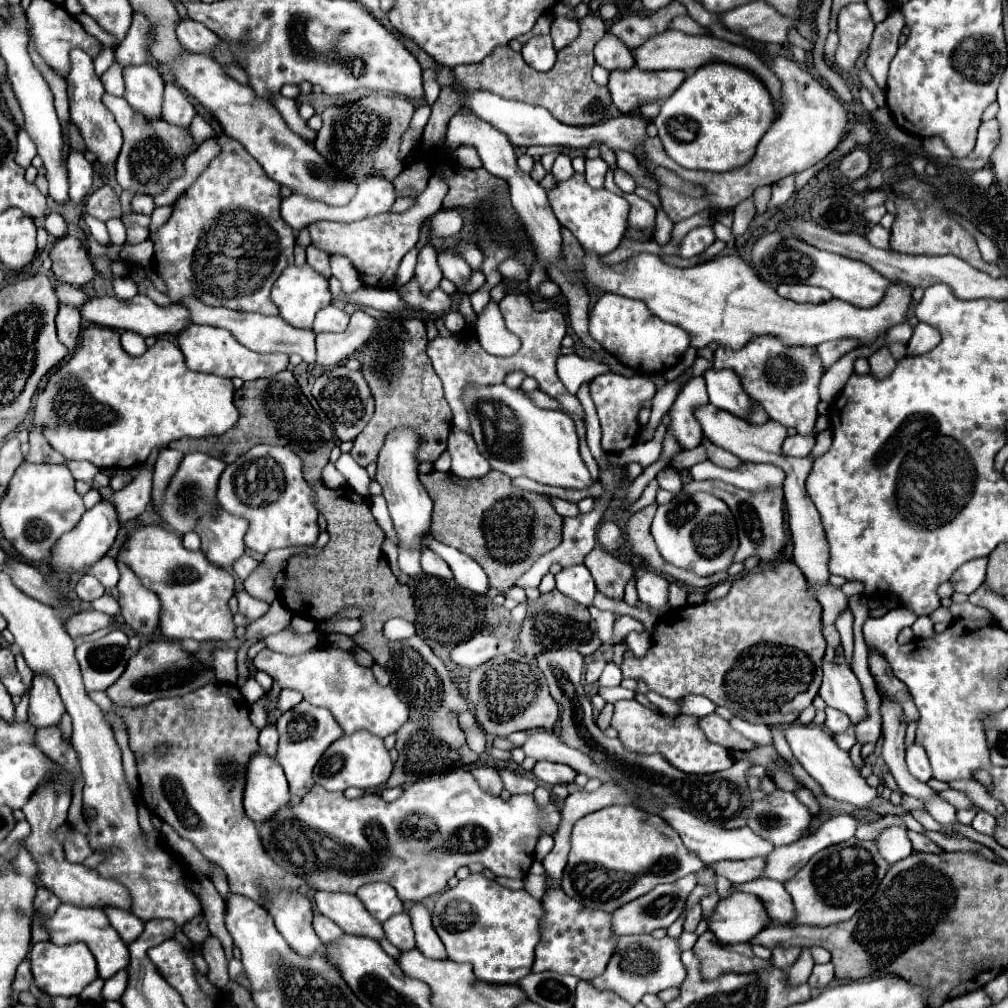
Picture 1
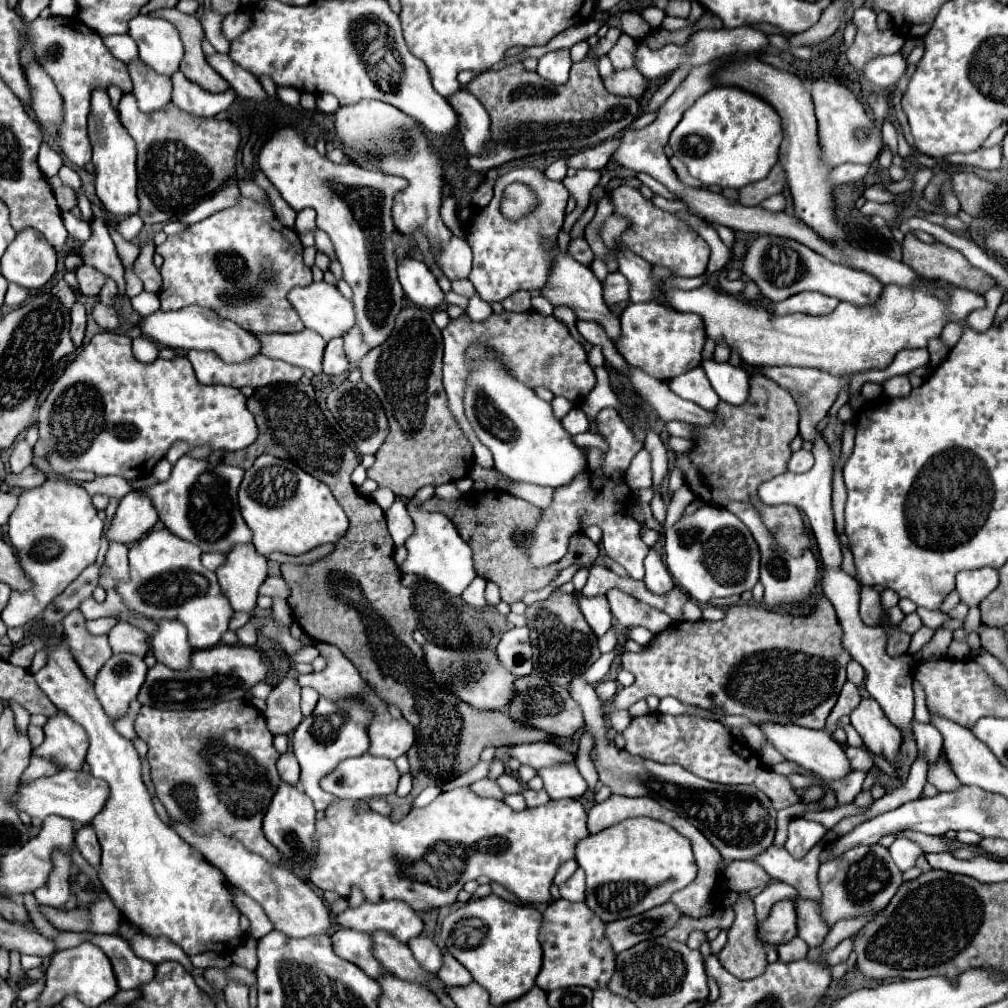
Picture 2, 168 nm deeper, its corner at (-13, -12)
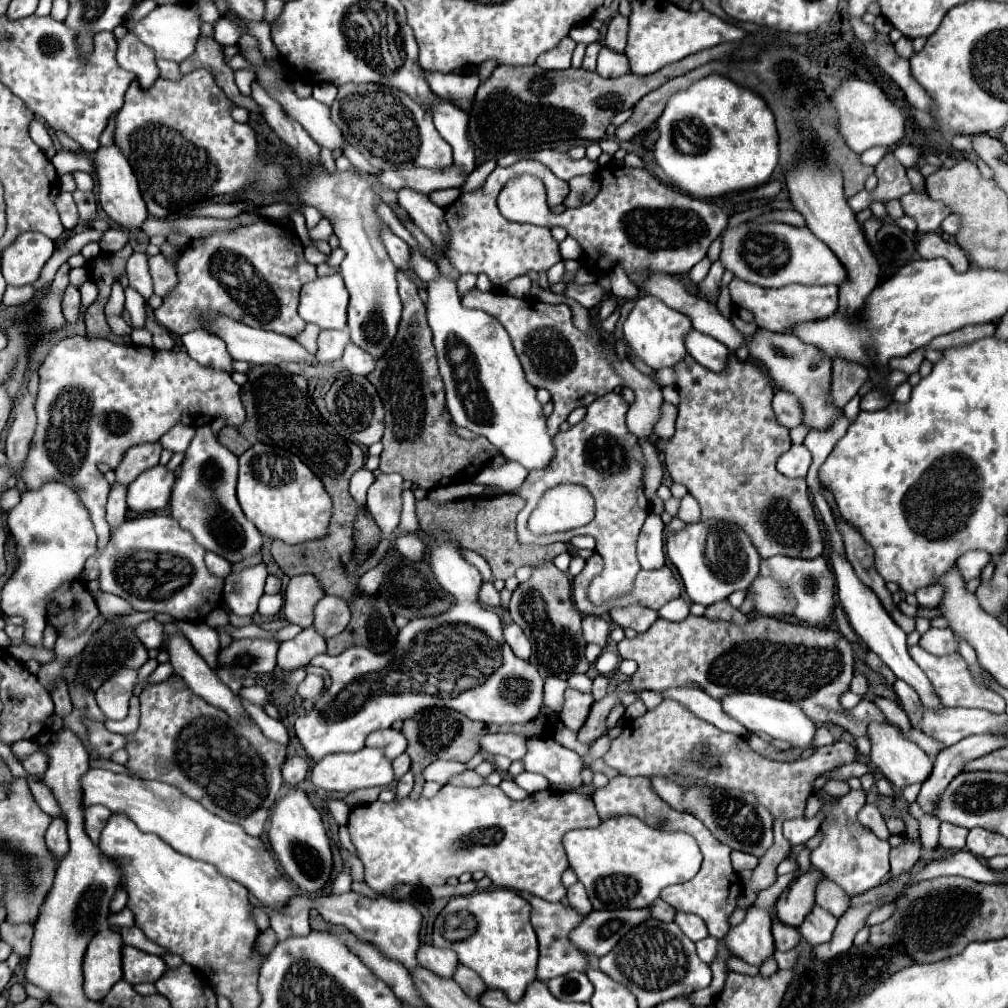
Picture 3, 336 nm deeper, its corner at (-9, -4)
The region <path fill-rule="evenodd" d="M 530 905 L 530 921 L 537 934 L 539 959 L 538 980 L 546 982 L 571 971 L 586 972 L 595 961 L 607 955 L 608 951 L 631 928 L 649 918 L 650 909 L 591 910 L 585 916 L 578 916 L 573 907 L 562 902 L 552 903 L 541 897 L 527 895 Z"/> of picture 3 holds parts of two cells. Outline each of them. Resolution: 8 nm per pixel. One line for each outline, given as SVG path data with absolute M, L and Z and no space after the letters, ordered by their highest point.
M527 895L530 905L530 921L533 930L537 934L539 959L538 959L538 980L546 982L571 971L586 972L589 967L595 965L595 961L586 958L569 941L569 932L582 921L583 916L578 916L573 907L565 906L562 902L552 903L541 897Z
M650 909L591 910L569 932L569 941L586 958L594 961L607 955L608 951L631 928L649 918Z

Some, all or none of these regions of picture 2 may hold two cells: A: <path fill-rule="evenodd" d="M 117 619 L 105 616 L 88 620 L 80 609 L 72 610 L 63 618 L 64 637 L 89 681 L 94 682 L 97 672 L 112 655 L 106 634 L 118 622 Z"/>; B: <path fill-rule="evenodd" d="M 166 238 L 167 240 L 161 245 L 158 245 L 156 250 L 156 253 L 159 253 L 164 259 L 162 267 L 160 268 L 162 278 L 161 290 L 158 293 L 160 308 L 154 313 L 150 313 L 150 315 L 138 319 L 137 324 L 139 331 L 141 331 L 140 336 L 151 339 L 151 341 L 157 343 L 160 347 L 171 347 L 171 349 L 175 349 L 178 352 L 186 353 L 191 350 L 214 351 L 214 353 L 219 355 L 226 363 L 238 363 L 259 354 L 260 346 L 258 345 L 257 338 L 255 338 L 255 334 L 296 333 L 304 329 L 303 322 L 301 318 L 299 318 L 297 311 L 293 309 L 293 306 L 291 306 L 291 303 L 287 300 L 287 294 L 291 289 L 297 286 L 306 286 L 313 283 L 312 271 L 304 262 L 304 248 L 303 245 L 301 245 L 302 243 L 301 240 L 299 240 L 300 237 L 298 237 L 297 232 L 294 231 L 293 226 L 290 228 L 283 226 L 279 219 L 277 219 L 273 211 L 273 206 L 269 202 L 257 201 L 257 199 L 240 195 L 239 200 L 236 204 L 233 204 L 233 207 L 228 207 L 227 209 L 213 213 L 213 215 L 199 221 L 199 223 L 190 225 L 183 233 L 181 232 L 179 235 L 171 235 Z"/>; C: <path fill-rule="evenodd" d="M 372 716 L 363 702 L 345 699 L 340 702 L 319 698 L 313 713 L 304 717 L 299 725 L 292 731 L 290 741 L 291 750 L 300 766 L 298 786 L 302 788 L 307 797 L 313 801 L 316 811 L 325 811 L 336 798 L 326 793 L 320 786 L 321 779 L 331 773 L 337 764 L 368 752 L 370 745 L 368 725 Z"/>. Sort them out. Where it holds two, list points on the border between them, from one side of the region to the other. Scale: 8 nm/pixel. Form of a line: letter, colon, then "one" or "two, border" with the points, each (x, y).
A: two, border (88, 620), (85, 626), (91, 633), (105, 635)
B: two, border (159, 308), (174, 310), (193, 304), (204, 306), (254, 334)
C: one

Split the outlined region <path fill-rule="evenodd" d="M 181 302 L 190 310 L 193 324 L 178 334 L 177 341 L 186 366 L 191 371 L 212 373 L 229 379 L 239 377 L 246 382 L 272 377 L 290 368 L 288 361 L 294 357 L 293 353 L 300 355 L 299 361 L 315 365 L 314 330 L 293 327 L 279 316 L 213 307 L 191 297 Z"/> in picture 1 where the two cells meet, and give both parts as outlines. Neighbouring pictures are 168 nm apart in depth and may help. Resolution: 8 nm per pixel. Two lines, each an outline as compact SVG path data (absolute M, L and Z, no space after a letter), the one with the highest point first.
M187 297L187 299L183 299L181 302L190 310L193 324L227 329L237 339L238 343L256 353L285 353L285 355L289 355L291 358L294 357L293 353L296 353L296 355L300 355L299 361L304 361L304 363L311 366L315 365L317 353L315 349L316 333L314 330L293 327L288 322L284 322L284 319L279 316L236 311L227 309L227 307L213 307L204 305L199 299L191 297Z
M191 324L177 337L178 346L184 354L186 366L191 371L212 373L229 379L239 377L246 382L272 377L272 375L291 367L291 364L288 364L288 361L291 361L289 355L285 355L285 353L256 353L238 343L227 329Z

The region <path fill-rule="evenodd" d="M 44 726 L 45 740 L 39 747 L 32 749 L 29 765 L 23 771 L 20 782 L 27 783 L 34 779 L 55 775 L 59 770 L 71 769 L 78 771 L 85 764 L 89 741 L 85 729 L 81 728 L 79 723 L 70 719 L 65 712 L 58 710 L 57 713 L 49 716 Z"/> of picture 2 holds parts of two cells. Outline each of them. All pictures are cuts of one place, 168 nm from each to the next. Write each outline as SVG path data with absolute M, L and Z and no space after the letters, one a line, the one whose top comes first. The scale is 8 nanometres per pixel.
M61 710L49 716L44 726L45 740L32 754L55 761L60 770L81 770L89 748L85 729Z
M31 754L29 765L25 768L25 771L23 771L20 782L27 783L34 779L55 775L59 770L59 765L57 765L55 761L46 757Z

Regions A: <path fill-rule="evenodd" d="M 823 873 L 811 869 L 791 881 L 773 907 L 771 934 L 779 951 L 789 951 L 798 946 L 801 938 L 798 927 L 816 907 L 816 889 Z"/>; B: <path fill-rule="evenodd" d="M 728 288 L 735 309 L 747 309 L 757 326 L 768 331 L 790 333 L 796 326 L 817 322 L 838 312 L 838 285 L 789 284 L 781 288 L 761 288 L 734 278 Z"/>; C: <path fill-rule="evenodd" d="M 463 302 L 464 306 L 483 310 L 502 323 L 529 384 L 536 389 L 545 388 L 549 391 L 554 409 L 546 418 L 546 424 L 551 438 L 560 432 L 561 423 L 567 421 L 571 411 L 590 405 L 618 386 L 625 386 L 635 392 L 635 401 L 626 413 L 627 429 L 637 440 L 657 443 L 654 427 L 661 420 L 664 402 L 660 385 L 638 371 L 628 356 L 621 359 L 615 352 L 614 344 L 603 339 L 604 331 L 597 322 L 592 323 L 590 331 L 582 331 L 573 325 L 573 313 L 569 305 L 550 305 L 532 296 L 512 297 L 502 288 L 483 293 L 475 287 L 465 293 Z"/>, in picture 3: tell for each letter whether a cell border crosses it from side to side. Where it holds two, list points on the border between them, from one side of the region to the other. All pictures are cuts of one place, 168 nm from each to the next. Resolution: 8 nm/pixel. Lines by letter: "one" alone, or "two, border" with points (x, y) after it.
A: two, border (773, 914), (786, 924), (797, 928)
B: one
C: one

